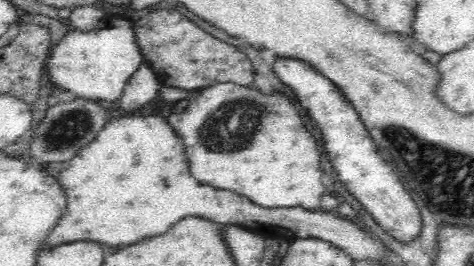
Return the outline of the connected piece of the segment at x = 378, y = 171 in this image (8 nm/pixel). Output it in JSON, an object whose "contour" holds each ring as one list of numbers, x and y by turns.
{"contour":[[277,56,272,67,279,80,291,88,295,100,305,110,315,130,319,130,325,156,339,176,342,186,360,202,370,217,383,228,383,232,405,244,417,240,423,230,419,208,415,206,409,192,403,190,405,186,395,176,394,165,385,161,378,153,357,111,342,95,340,88,302,60]]}

